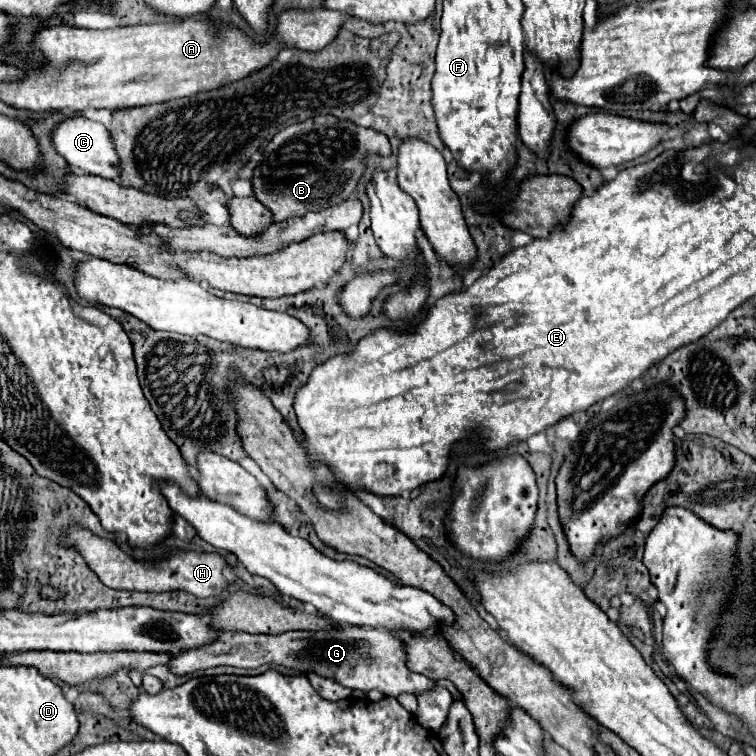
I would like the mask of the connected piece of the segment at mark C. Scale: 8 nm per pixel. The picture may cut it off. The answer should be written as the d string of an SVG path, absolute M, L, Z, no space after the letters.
M84 115L68 117L62 123L54 125L54 129L50 133L50 141L52 141L52 147L74 169L82 169L90 175L98 175L98 177L104 177L104 179L114 179L118 175L118 157L116 157L116 151L112 149L110 135L108 135L108 131L102 123L92 121Z

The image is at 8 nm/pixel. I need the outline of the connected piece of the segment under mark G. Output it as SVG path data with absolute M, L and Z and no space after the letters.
M340 625L336 629L318 629L318 631L286 631L282 635L264 635L264 633L234 633L226 639L214 641L212 645L204 645L198 649L180 651L172 657L170 669L176 675L194 673L200 669L216 667L216 665L232 665L244 669L256 669L266 663L276 663L288 667L296 673L308 675L310 671L334 679L342 687L372 691L378 689L388 697L398 697L402 693L424 693L436 687L424 675L412 673L406 667L408 653L404 641L388 633L388 629L368 629L358 625Z

